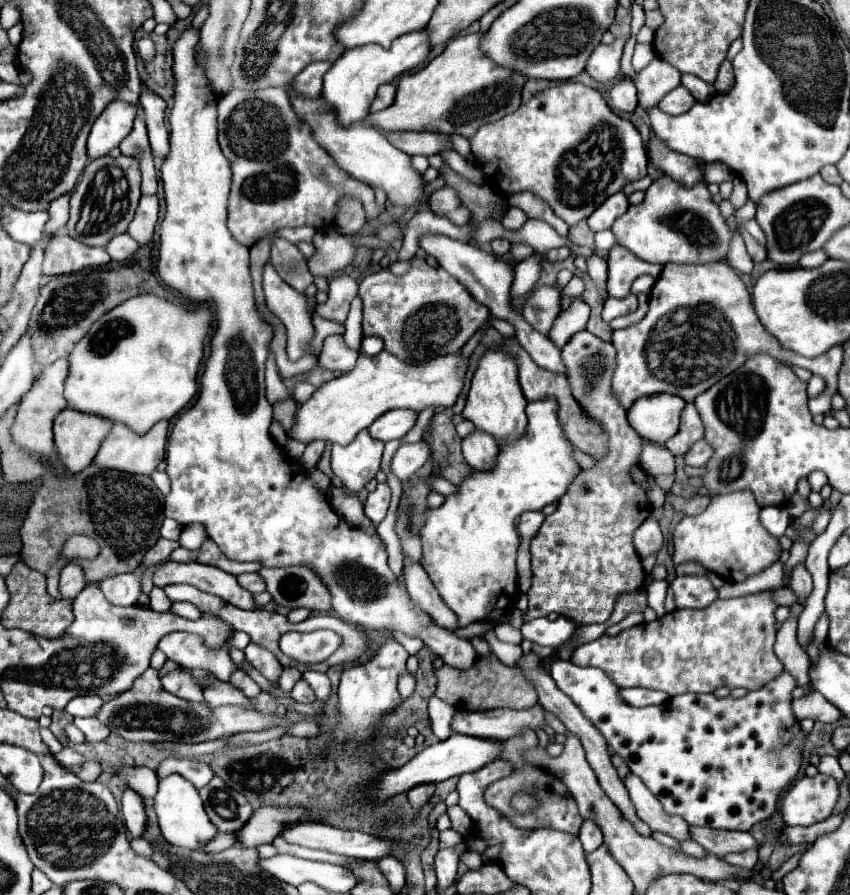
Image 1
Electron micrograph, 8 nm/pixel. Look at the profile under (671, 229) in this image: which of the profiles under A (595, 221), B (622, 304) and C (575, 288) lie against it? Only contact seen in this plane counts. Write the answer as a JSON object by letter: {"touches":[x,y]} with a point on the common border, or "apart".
{"A":{"touches":[619,216]},"B":"apart","C":"apart"}

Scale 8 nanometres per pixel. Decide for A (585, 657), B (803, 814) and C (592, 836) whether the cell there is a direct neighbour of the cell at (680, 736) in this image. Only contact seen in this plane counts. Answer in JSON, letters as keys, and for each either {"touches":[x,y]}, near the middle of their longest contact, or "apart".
{"A":{"touches":[597,667]},"B":{"touches":[784,792]},"C":"apart"}

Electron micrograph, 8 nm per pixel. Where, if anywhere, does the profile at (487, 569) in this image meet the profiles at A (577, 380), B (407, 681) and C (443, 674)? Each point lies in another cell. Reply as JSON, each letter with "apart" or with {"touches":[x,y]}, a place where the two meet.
{"A":{"touches":[568,485]},"B":"apart","C":"apart"}

